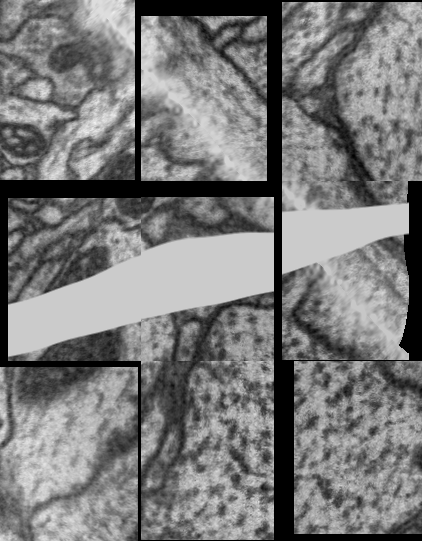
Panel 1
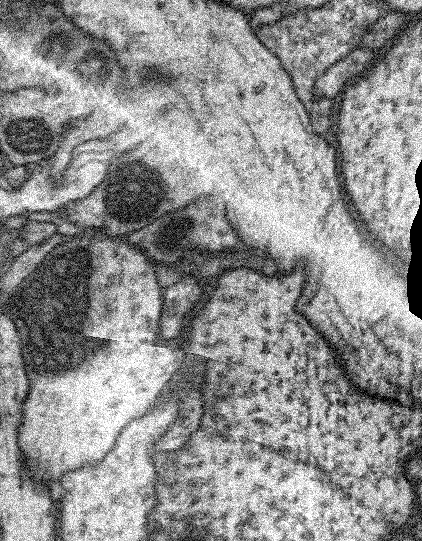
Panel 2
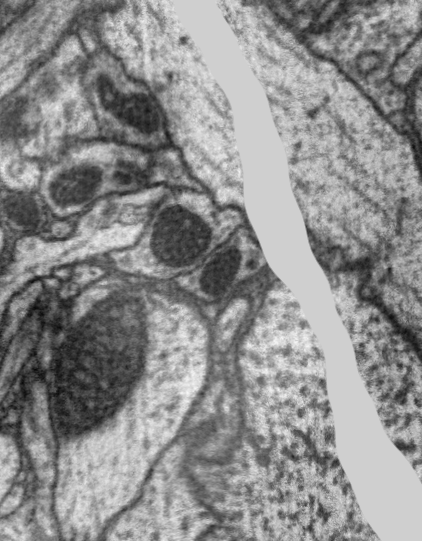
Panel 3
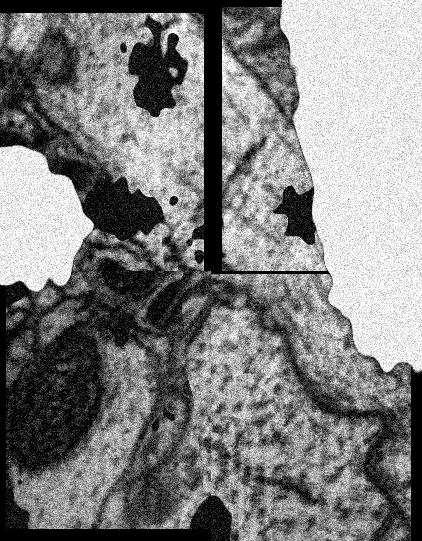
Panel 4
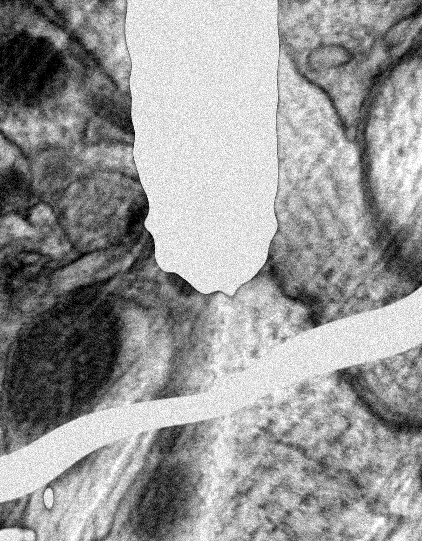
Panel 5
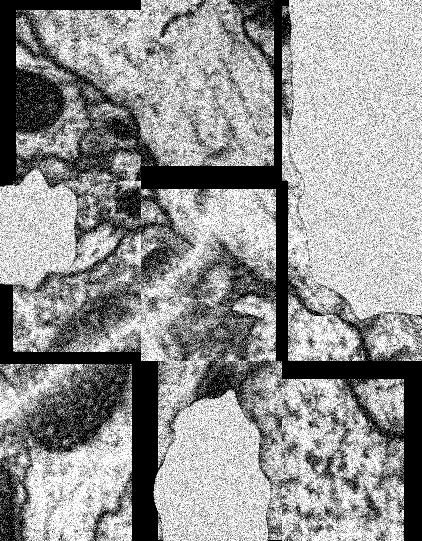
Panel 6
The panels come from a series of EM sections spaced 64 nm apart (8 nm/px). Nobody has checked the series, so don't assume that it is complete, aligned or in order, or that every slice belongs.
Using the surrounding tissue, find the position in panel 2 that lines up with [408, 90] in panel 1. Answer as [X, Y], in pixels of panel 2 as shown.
[403, 121]

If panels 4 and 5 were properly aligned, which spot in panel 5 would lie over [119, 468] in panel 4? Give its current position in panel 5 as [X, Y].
[135, 469]

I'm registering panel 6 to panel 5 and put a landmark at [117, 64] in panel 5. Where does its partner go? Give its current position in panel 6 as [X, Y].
[114, 78]

